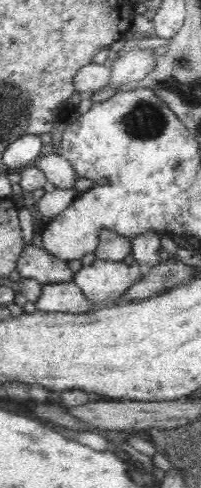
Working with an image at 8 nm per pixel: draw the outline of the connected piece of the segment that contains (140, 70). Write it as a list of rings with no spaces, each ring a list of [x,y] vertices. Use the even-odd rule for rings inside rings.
[[[134,42],[132,50],[113,61],[108,84],[117,88],[143,80],[154,69],[156,58],[157,55],[153,54],[153,50],[139,49]]]

